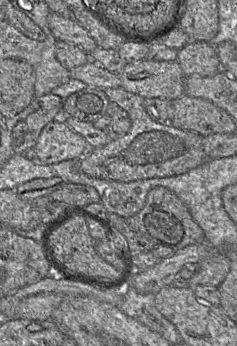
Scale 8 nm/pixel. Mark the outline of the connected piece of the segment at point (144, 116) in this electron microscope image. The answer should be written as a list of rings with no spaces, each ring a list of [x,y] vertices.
[[[122,87],[103,89],[110,102],[125,110],[131,127],[123,136],[113,136],[101,147],[90,148],[80,158],[82,172],[92,178],[131,182],[150,178],[165,178],[188,172],[207,160],[203,149],[203,136],[151,119],[144,99]]]

